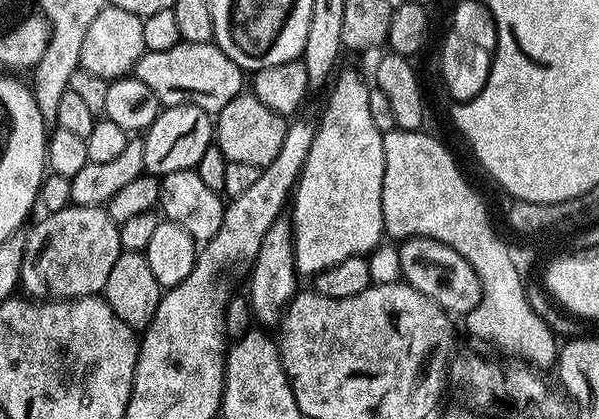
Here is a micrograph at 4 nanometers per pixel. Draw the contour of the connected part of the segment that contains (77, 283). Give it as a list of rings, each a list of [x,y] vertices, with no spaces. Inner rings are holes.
[[[66,206],[61,212],[44,213],[27,235],[25,260],[19,284],[32,300],[62,300],[102,295],[109,271],[121,252],[118,225],[101,206]]]

